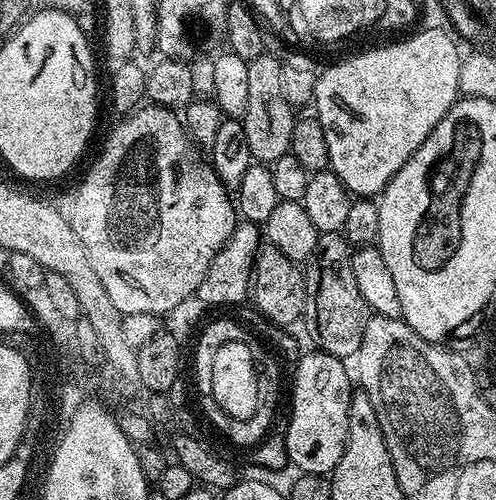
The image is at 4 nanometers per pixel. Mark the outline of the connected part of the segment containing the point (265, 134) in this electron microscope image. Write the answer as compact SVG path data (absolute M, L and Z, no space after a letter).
M263 53L249 60L247 109L243 116L247 145L251 145L254 160L261 165L272 165L279 157L290 154L291 133L295 122L295 108L287 101L287 97L283 97L281 60L276 54L269 54Z

